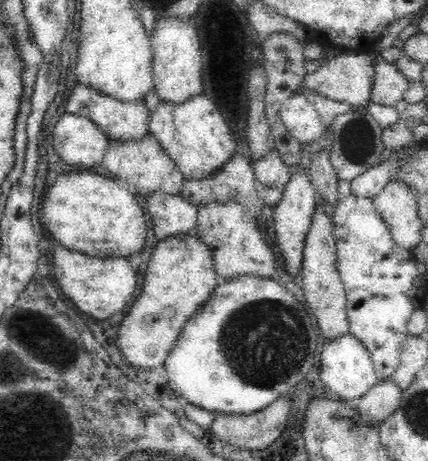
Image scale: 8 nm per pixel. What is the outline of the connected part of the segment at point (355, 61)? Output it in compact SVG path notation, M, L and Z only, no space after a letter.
M341 49L335 58L324 63L313 73L306 73L300 87L306 87L317 94L353 106L365 107L370 101L370 89L375 77L374 59L367 52L357 52L351 49Z

